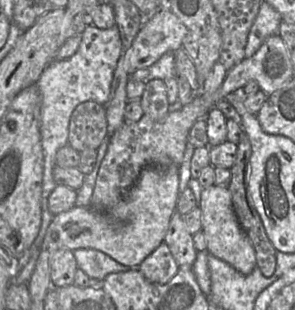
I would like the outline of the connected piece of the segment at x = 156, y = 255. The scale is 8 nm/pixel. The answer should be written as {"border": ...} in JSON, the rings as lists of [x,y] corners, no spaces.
{"border":[[[159,245],[136,268],[150,282],[165,284],[178,272],[179,265],[174,259],[168,245]]]}

